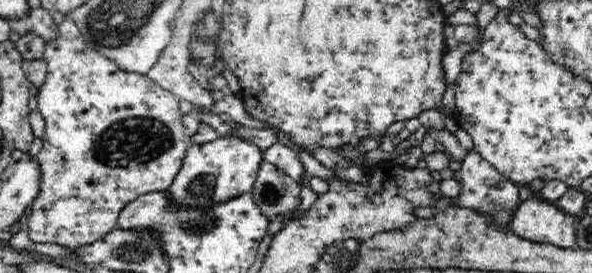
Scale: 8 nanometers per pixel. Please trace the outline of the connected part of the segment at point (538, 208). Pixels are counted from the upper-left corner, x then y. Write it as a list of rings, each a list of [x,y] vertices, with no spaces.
[[[537,196],[520,201],[511,212],[510,229],[532,242],[575,248],[574,215]]]

